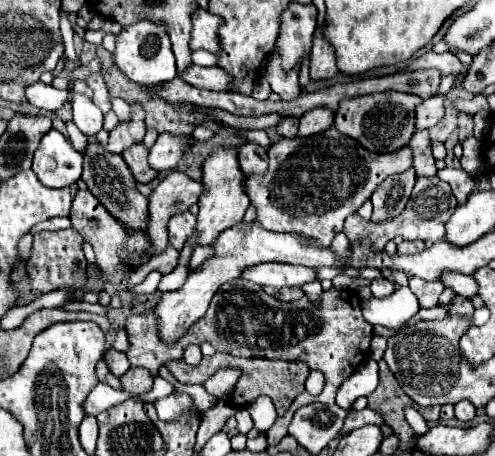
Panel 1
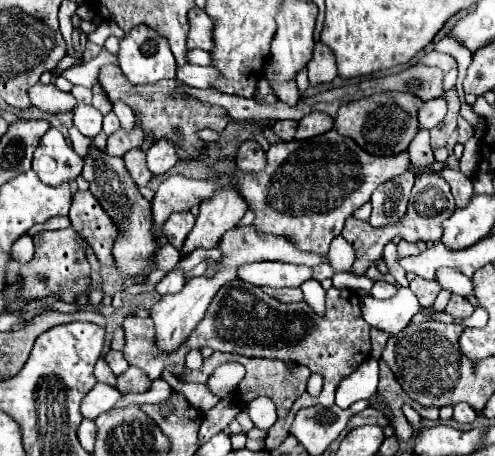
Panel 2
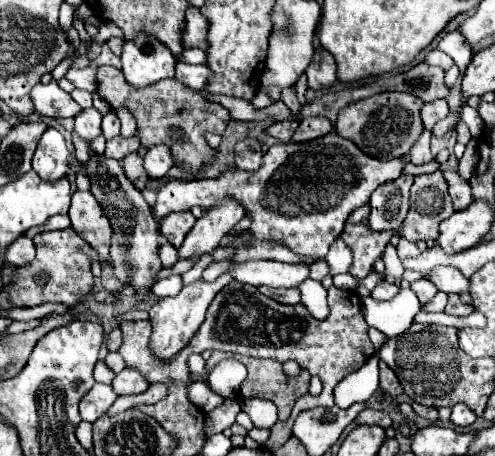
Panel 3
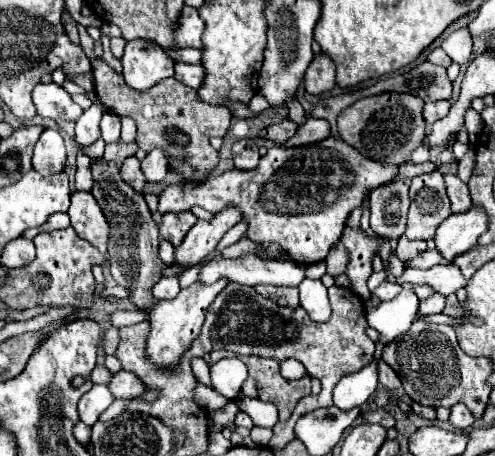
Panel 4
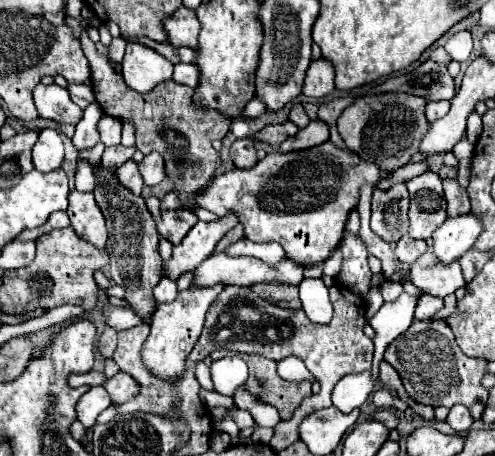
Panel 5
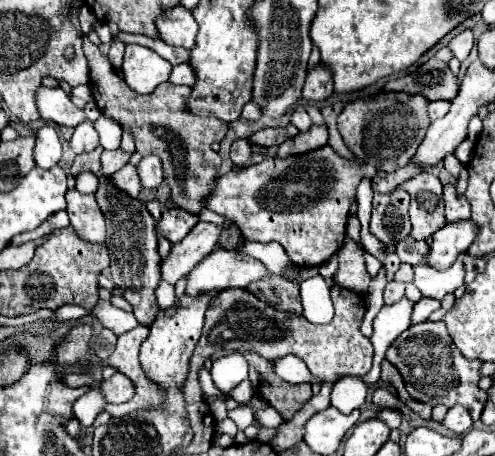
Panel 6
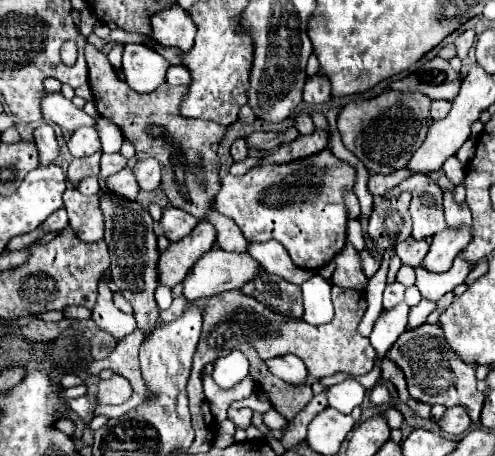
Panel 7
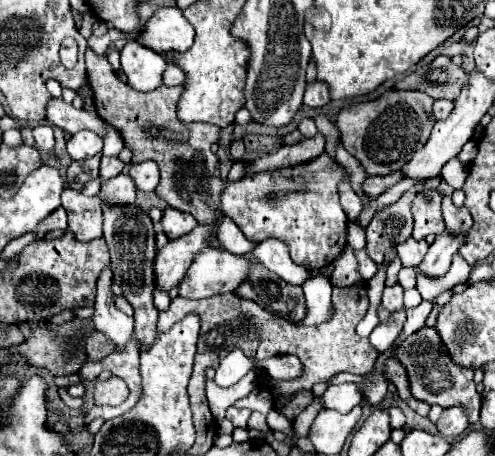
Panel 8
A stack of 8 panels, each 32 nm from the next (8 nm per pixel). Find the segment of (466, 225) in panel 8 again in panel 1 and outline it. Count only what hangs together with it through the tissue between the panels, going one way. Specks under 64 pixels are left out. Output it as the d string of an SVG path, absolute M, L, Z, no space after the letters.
M444 168L438 172L438 176L452 186L452 194L456 196L458 204L464 204L468 200L468 196L474 192L474 178L468 176L464 170Z

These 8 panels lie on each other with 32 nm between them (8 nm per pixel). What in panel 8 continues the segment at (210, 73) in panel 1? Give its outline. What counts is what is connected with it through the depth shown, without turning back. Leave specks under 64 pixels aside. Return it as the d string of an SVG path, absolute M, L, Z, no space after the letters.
M168 64L168 70L164 70L164 76L162 76L162 84L164 86L178 86L178 84L184 84L184 72L172 64Z

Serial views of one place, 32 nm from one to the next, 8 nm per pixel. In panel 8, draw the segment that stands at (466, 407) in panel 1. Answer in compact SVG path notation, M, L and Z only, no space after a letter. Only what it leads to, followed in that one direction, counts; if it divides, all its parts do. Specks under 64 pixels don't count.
M446 408L436 422L436 428L442 436L462 436L468 428L468 420L462 408Z

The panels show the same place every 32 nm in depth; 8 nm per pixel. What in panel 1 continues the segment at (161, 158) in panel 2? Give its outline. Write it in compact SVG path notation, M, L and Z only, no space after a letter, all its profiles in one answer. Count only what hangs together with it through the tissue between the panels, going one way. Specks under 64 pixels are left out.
M162 134L148 152L148 164L156 172L168 172L170 168L174 168L180 162L186 148L188 148L186 138Z

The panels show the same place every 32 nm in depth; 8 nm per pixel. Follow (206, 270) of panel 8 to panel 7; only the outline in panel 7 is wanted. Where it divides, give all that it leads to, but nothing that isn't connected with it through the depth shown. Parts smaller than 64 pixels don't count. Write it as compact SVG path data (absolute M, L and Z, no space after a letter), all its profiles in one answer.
M212 248L208 252L204 252L204 256L200 256L200 260L196 260L196 264L190 268L188 278L184 278L182 294L188 300L200 300L200 298L216 296L220 292L242 288L258 272L260 272L260 264L250 254L236 254L236 252L226 252L222 248Z

